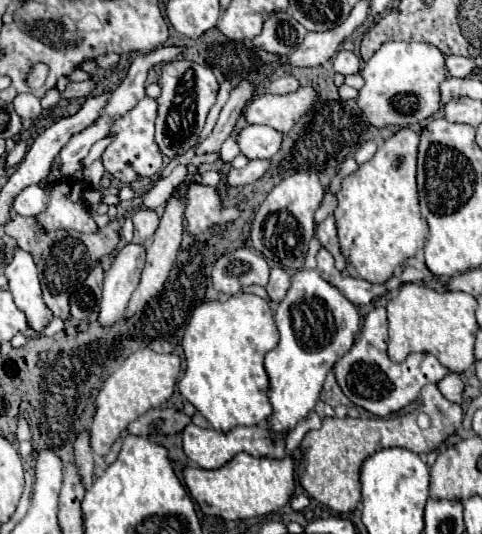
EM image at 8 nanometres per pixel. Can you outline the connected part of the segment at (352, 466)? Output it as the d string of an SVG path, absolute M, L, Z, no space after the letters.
M427 384L420 393L421 405L410 414L388 418L324 418L322 428L308 432L302 442L304 456L298 464L298 478L304 490L330 510L348 514L356 510L362 498L360 468L368 456L390 446L404 446L414 454L428 454L440 448L446 438L460 428L462 408L460 404L446 400L434 384Z

